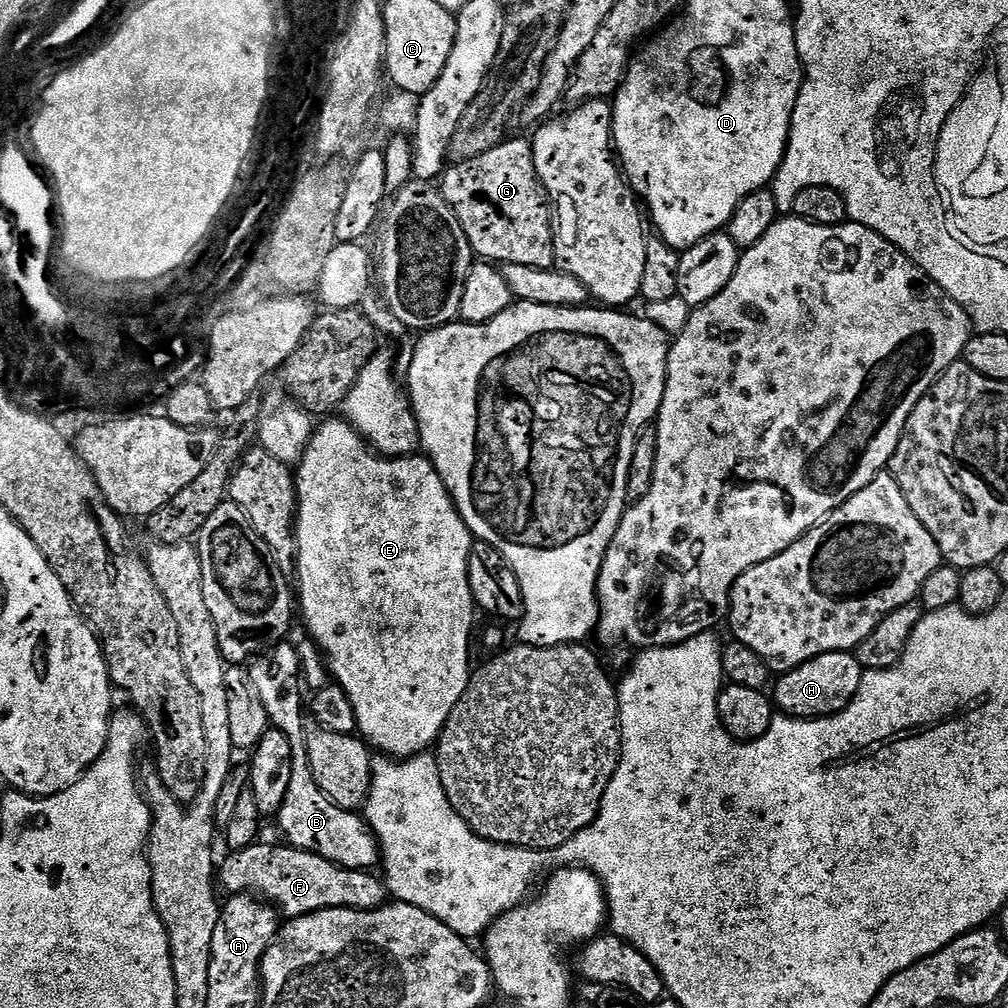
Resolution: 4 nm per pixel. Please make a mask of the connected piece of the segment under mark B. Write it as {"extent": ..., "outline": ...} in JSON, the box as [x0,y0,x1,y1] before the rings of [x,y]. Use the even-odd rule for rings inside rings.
{"extent":[247,642,382,872],"outline":[[[281,642],[277,644],[276,647],[271,649],[271,651],[267,654],[257,656],[255,660],[251,661],[251,663],[247,665],[247,670],[250,674],[250,678],[254,682],[254,687],[258,689],[258,698],[262,698],[262,706],[266,706],[266,714],[268,715],[269,725],[277,728],[278,730],[282,730],[282,734],[286,734],[286,738],[290,741],[290,750],[292,751],[292,773],[290,774],[290,786],[286,789],[286,802],[282,802],[282,806],[280,807],[278,813],[278,821],[280,820],[280,832],[285,836],[283,839],[287,841],[291,847],[301,848],[303,852],[316,852],[322,858],[326,858],[330,862],[334,862],[343,868],[350,868],[354,872],[375,869],[375,864],[377,867],[377,865],[381,863],[382,857],[380,855],[380,844],[377,842],[375,834],[372,833],[372,827],[368,825],[368,822],[364,819],[363,815],[357,814],[356,812],[347,812],[338,806],[334,806],[334,802],[330,802],[330,798],[326,798],[322,793],[320,793],[318,786],[314,782],[314,774],[310,774],[310,758],[306,754],[306,730],[304,729],[304,721],[306,719],[306,696],[303,696],[303,694],[300,693],[300,656],[296,653],[295,646],[288,643],[289,642]]]}

